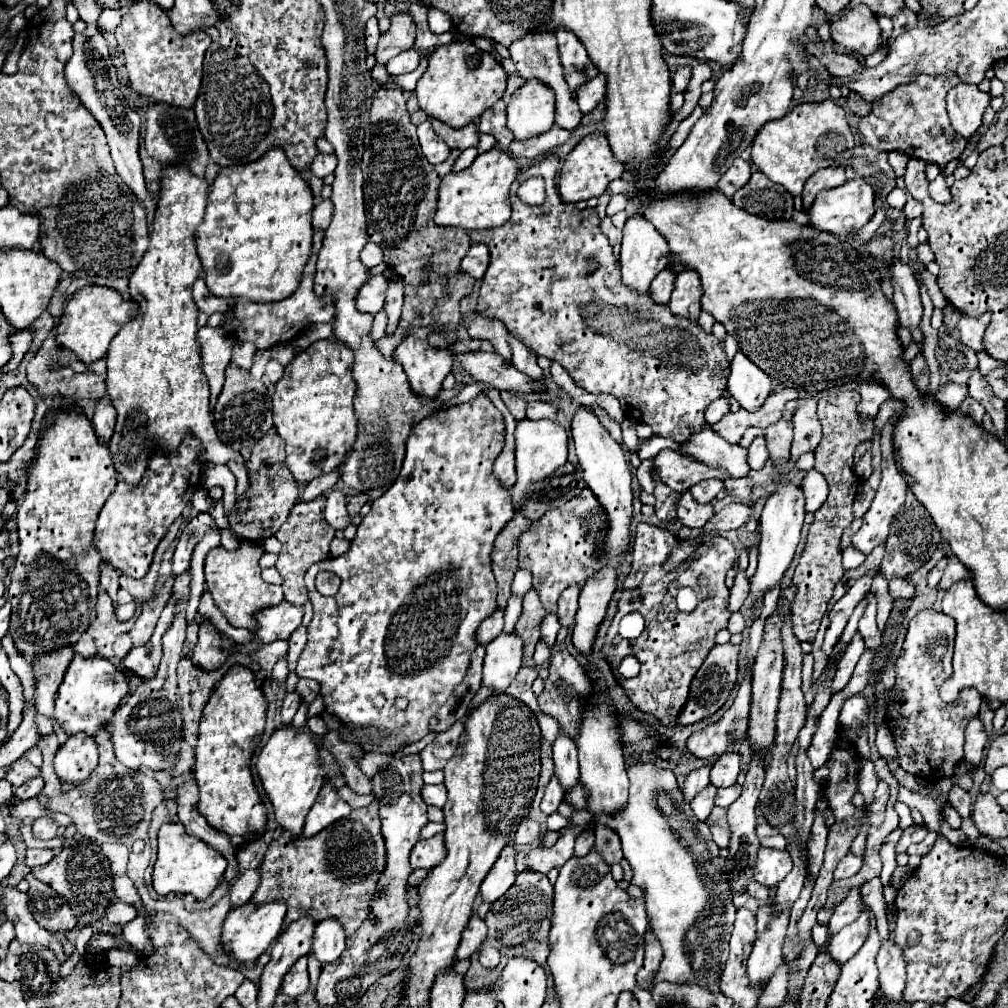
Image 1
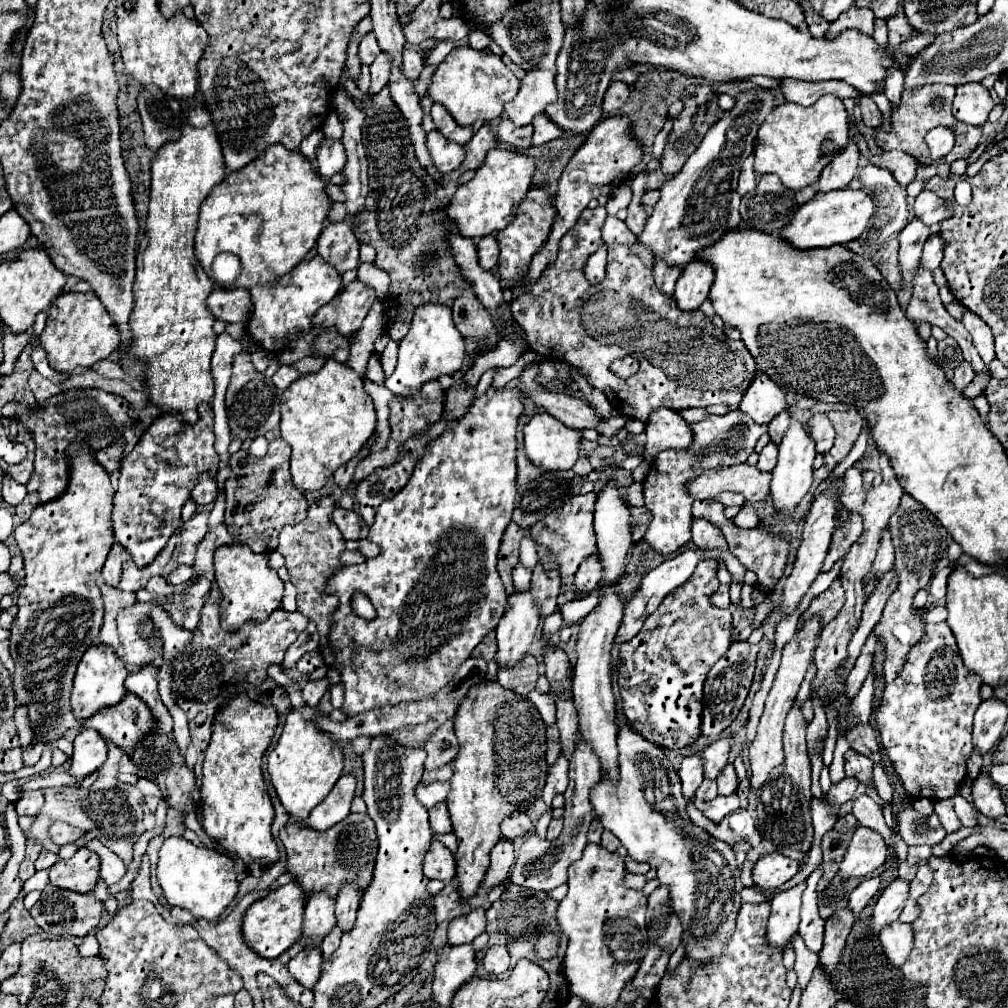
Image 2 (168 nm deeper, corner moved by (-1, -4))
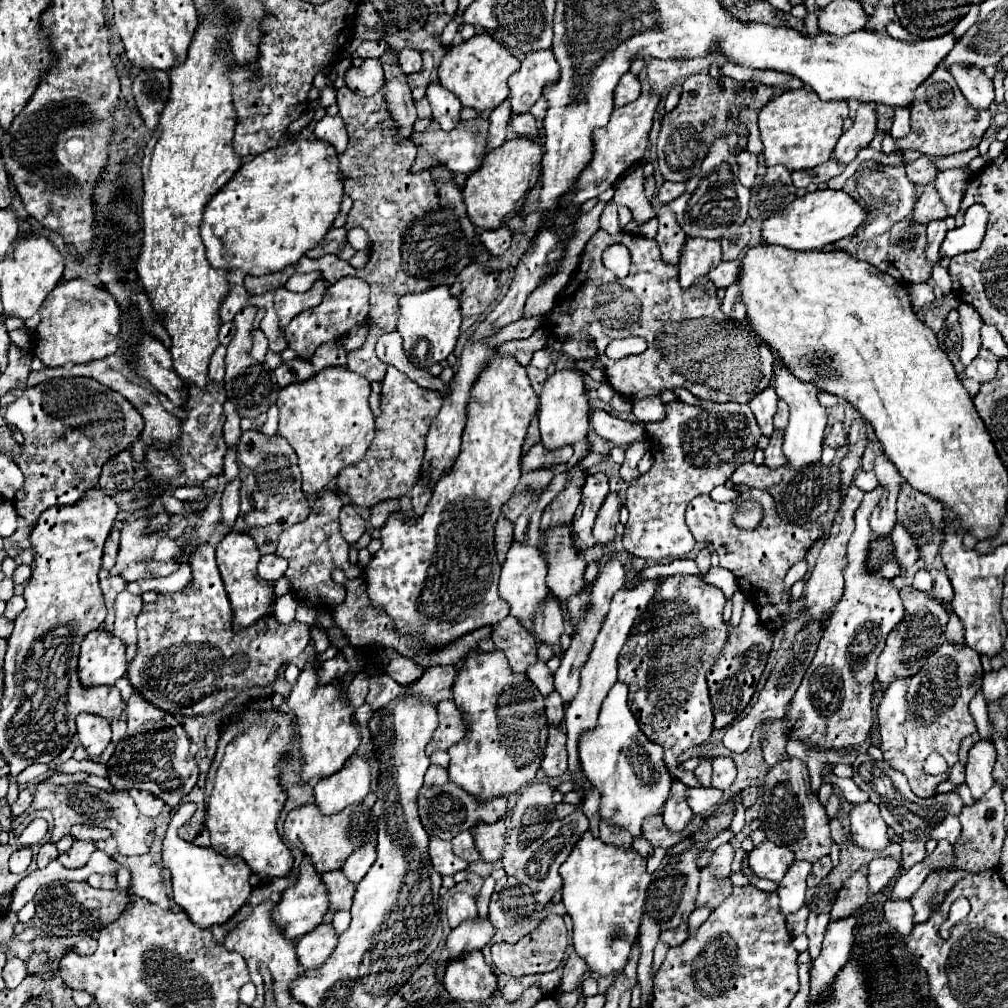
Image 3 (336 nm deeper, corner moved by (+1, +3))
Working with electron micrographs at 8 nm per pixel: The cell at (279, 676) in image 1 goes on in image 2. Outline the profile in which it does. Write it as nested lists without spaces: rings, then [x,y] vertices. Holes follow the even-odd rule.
[[[311,621],[311,623],[307,625],[307,629],[301,633],[301,637],[289,647],[289,653],[287,653],[285,661],[283,661],[283,669],[285,669],[285,671],[287,671],[287,669],[293,669],[295,663],[297,663],[305,653],[315,651],[315,649],[319,649],[319,633],[317,633],[315,623]]]

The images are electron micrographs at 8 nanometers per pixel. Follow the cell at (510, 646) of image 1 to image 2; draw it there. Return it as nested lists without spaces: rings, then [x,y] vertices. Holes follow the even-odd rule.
[[[513,591],[505,613],[497,625],[497,655],[495,661],[499,665],[517,665],[519,659],[529,651],[535,631],[539,627],[539,605],[529,591]]]

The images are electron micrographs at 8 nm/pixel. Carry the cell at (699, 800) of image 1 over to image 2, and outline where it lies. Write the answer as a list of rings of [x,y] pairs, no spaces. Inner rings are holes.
[[[705,779],[697,789],[697,799],[715,799],[717,797],[717,783],[713,779]]]

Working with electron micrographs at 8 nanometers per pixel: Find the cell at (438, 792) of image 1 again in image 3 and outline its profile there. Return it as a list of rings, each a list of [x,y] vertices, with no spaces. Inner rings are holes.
[[[431,764],[427,774],[425,774],[425,786],[427,788],[441,788],[445,782],[447,782],[447,770]]]

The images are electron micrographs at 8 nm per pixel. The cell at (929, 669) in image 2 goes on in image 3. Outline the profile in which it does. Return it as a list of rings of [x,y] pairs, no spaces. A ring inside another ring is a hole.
[[[945,640],[933,654],[929,654],[929,658],[925,660],[925,664],[921,666],[921,670],[917,674],[913,674],[905,680],[891,682],[887,686],[887,690],[883,692],[883,700],[877,708],[877,718],[879,718],[881,750],[883,750],[885,762],[907,776],[913,794],[917,794],[919,798],[933,796],[937,786],[949,778],[949,774],[937,774],[937,776],[927,774],[923,770],[923,764],[925,764],[927,756],[929,754],[941,754],[947,760],[947,764],[953,766],[955,762],[959,762],[959,744],[961,744],[961,740],[965,736],[977,732],[975,720],[969,714],[969,702],[979,692],[981,678],[983,678],[983,668],[981,668],[979,654],[975,650],[971,650],[969,646],[965,646],[965,644],[957,646],[949,640]]]

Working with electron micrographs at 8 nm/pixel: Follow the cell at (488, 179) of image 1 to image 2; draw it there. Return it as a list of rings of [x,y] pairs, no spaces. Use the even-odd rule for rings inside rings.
[[[499,147],[489,151],[485,163],[475,171],[475,177],[469,183],[457,187],[451,205],[447,209],[459,233],[471,239],[481,239],[485,235],[497,233],[499,229],[505,229],[513,221],[519,203],[529,191],[533,173],[535,173],[533,157]]]

